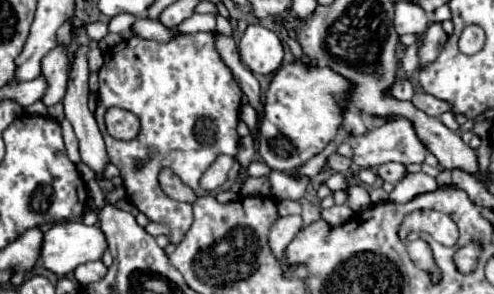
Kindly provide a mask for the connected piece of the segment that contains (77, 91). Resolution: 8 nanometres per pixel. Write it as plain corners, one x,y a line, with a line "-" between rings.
80,48
76,52
76,58
72,62
72,70
70,70
70,78
68,78
68,90
66,90
66,96
62,100
64,104
64,112
66,112
66,118
72,122
74,126
74,132
80,140
80,156
82,156
82,162
88,164
98,176
102,176
102,170
104,166
108,164
108,158
106,158
106,150
104,150
104,140
102,140
102,134
98,130
98,124
94,120
94,114
88,110
88,62
86,62
86,52
90,48

